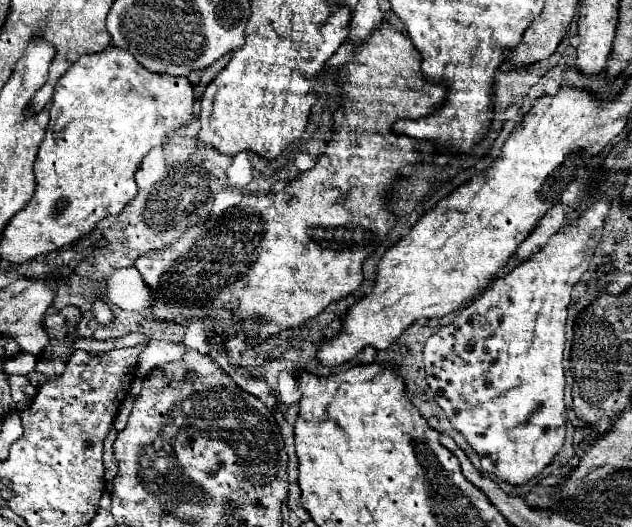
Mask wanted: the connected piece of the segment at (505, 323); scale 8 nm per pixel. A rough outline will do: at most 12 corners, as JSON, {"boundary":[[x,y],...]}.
{"boundary":[[612,192],[424,344],[484,472],[564,444],[570,292]]}

